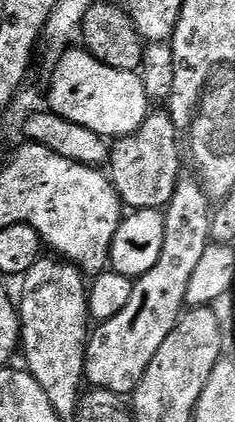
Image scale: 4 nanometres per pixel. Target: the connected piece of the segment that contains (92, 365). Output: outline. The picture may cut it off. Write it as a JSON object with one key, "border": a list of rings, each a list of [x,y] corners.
{"border":[[[185,176],[178,182],[175,196],[171,196],[163,213],[163,252],[159,252],[155,268],[143,272],[143,276],[134,281],[131,300],[123,312],[111,316],[111,320],[100,323],[90,333],[85,361],[85,376],[90,387],[107,389],[120,396],[132,395],[139,380],[143,380],[143,372],[147,372],[151,360],[155,360],[155,352],[159,352],[163,340],[171,336],[187,309],[191,276],[211,244],[211,199],[196,177]]]}

